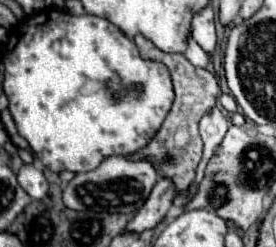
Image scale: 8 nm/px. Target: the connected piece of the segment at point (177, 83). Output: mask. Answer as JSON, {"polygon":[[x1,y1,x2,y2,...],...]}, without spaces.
{"polygon":[[135,36,135,44,141,52,143,60,163,62,169,68,173,88,175,88,175,102,173,102,163,126,151,138,151,142,133,154,127,154,127,158,129,160,151,160,157,174,161,178,169,178,175,184,175,190,183,192,195,180,195,170,197,170,197,164,203,154,203,142,201,142,199,128,197,128,199,120,203,114,207,114,209,110,213,110,217,106,217,98,219,98,221,90,219,90,215,74,211,74,205,68,195,68,183,54,163,54,161,50,155,50,155,46,151,46,151,42,147,42,147,38,143,38,143,36]]}

